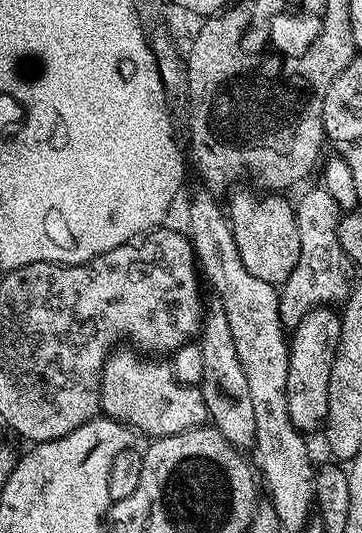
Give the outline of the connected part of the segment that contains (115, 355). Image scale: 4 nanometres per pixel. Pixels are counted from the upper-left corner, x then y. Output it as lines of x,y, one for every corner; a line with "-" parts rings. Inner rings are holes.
134,348
115,349
107,358
102,369
102,383
98,395
102,401
100,410
105,417
133,428
139,435
147,434
147,439
150,440
167,438
173,434
191,430
194,426
203,425
208,418
204,396
198,386
189,386
180,380
176,380
169,361
155,360
153,357
143,356

